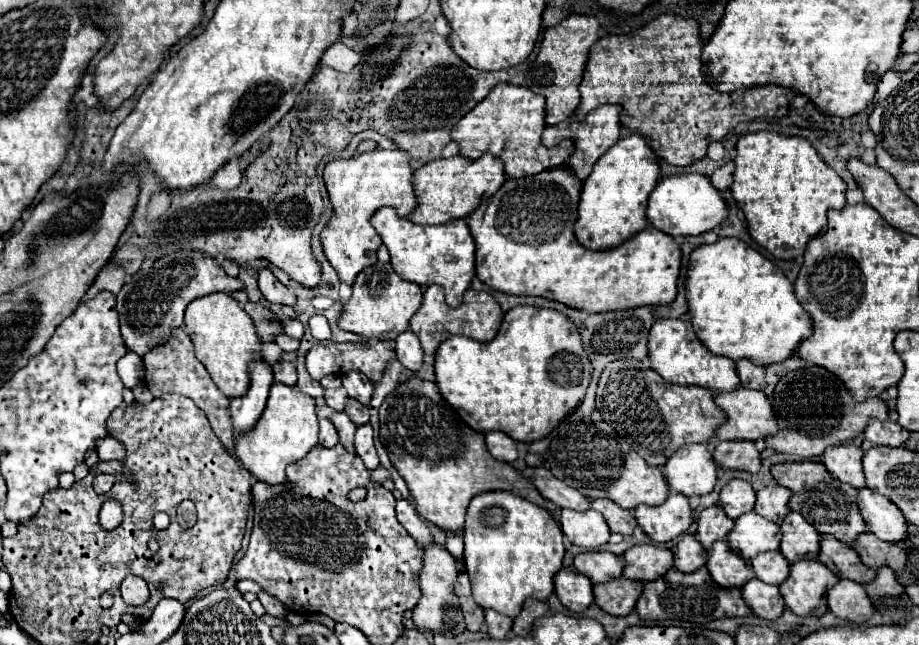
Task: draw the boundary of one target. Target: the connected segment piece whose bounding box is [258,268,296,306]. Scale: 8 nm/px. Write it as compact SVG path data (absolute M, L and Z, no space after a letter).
M260 270L258 272L258 286L260 286L260 292L264 294L264 298L272 304L288 304L288 306L294 306L296 304L296 294L294 290L286 288L270 270Z

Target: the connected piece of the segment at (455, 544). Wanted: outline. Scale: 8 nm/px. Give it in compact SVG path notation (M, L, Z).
M448 536L446 548L448 548L448 552L450 552L454 558L462 558L464 546L462 546L462 538L460 538L460 536Z

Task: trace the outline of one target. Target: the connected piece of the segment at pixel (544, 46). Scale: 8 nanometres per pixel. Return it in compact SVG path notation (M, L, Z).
M572 14L566 20L562 20L560 24L552 26L544 32L540 52L526 74L528 76L526 88L544 96L544 100L546 100L546 126L554 126L560 120L566 120L578 108L578 104L580 104L578 86L582 82L584 64L588 60L588 50L598 40L598 28L600 28L600 24L594 16Z

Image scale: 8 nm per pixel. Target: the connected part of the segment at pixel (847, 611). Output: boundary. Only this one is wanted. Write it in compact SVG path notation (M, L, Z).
M840 580L838 584L834 584L828 590L826 598L830 612L848 622L866 622L874 612L866 588L852 580Z

